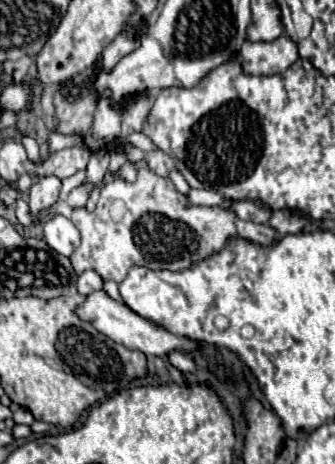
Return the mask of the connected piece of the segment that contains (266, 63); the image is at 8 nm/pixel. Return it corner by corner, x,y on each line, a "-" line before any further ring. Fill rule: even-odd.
284,34
272,42
244,42
240,56
248,74
282,74
300,60
296,42

